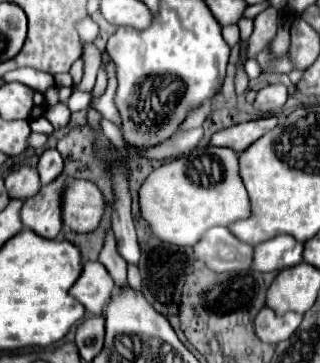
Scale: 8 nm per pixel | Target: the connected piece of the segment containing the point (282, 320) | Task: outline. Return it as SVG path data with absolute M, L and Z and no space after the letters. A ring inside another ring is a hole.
M261 309L253 321L255 333L263 343L271 343L277 345L281 341L285 341L301 323L301 315L299 313L285 313L285 315L275 315L273 309Z

